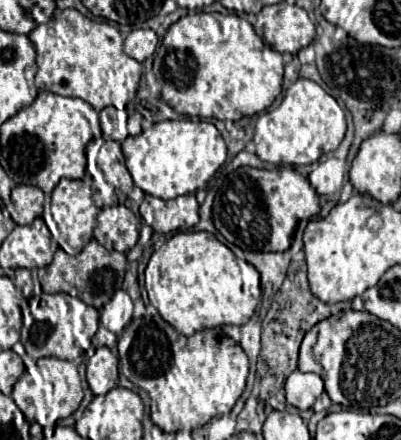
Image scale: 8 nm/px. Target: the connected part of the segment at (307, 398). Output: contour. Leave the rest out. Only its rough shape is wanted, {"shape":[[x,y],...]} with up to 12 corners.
{"shape":[[294,371],[286,379],[286,401],[312,409],[324,393],[322,377]]}

